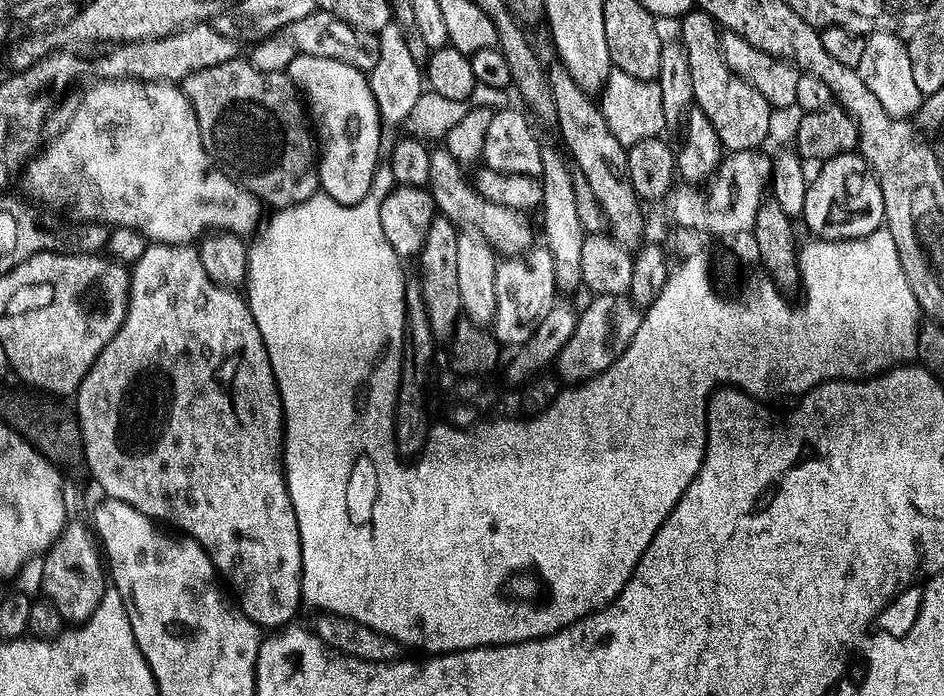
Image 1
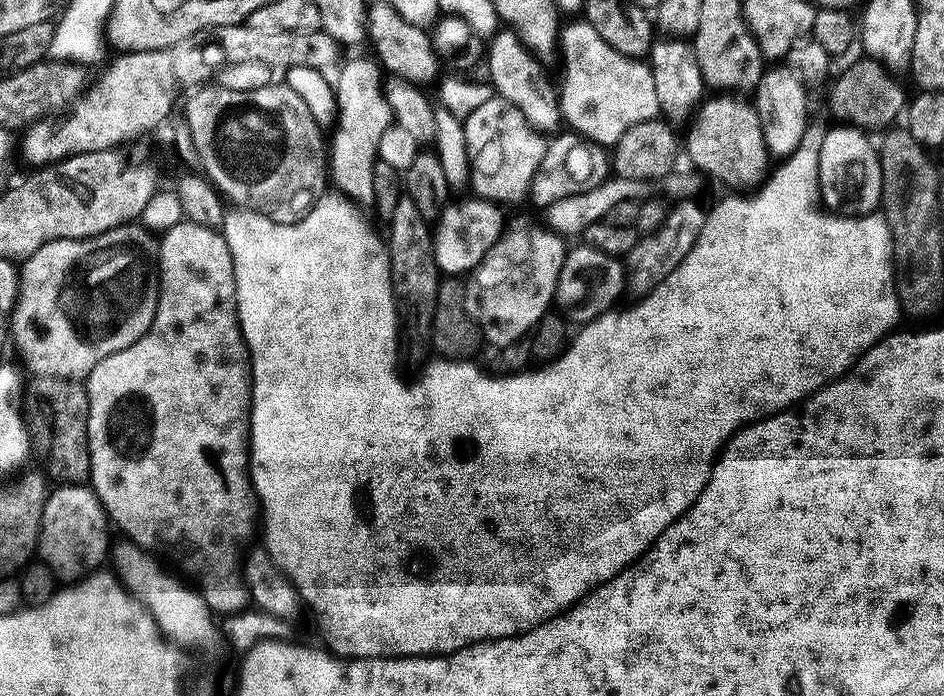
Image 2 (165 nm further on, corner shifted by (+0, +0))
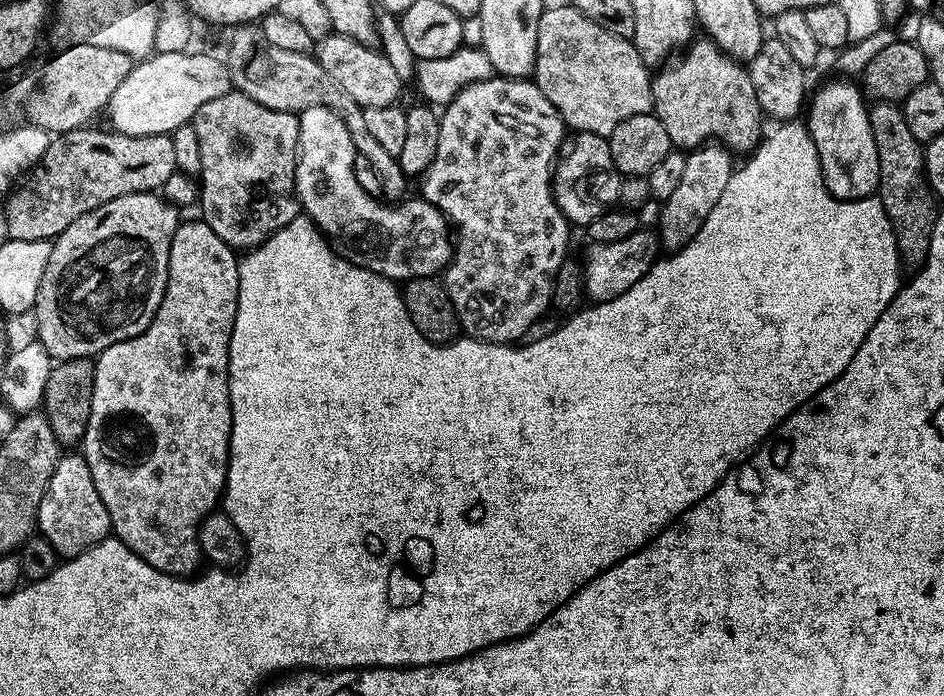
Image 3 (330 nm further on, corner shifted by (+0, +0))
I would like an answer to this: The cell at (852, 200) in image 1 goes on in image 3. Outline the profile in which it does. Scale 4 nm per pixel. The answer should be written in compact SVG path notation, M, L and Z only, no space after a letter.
M832 80L813 96L811 93L806 104L806 127L816 144L820 179L829 194L839 200L863 200L873 195L879 186L878 151L868 121L869 109L864 104L861 89L857 85L856 88L844 80Z

